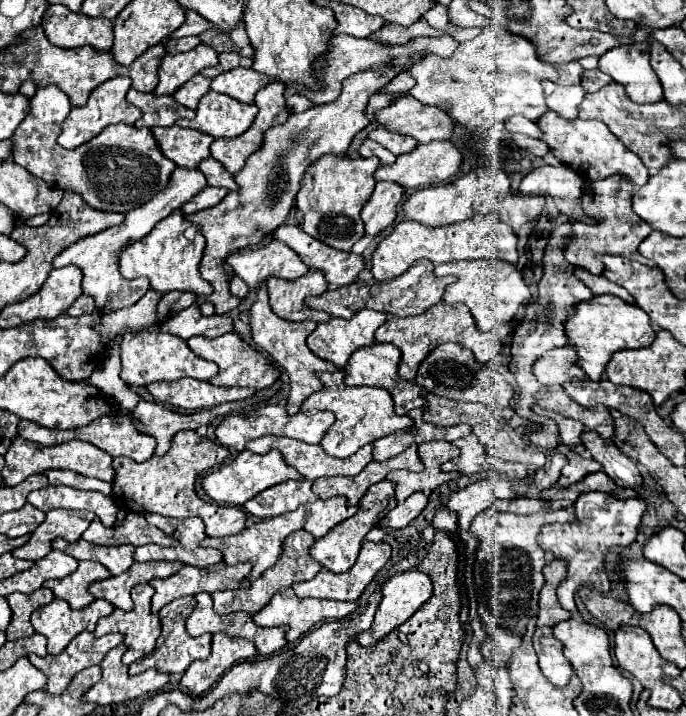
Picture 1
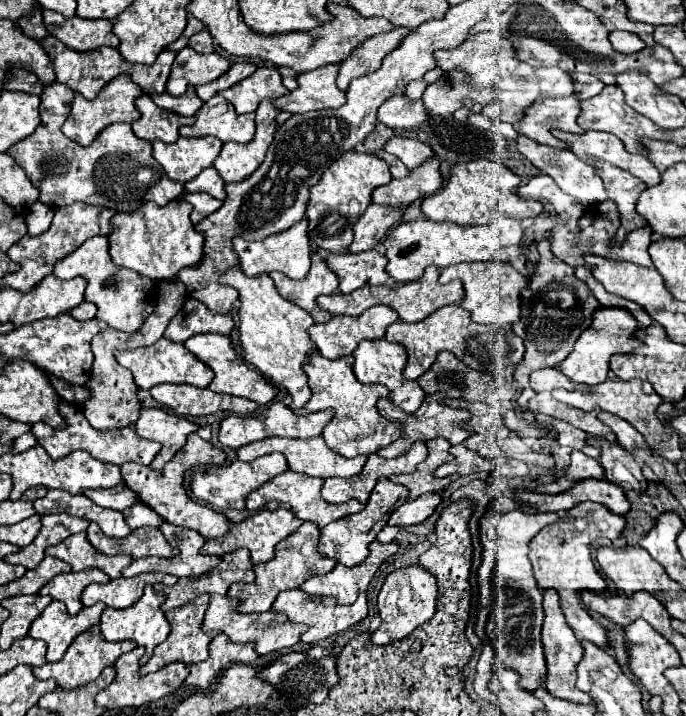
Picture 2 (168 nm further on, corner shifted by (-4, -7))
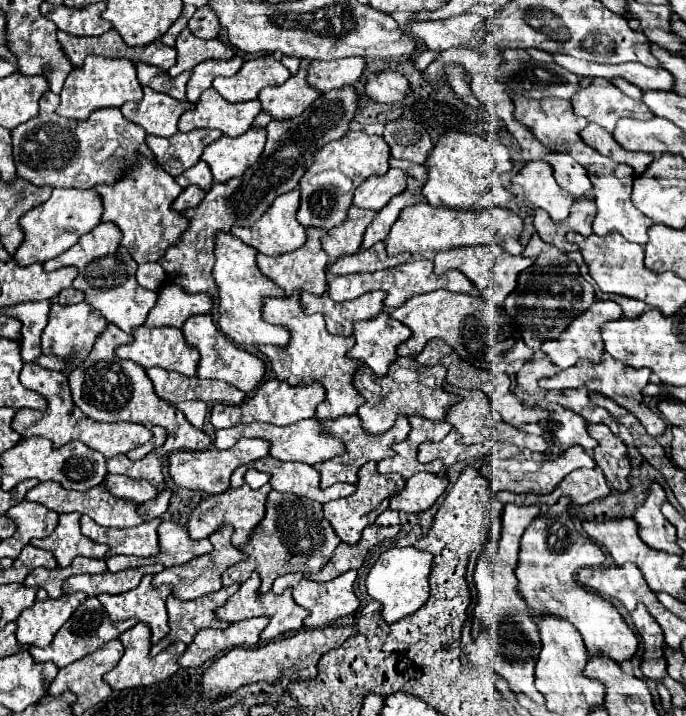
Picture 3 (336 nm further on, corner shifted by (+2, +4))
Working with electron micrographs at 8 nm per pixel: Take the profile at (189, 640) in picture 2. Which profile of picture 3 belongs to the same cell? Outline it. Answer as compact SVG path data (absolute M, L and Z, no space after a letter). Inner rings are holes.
M233 584L229 588L221 588L219 592L205 594L197 600L177 600L175 596L167 598L167 614L169 614L169 626L171 632L167 638L159 640L151 646L151 654L159 654L163 648L175 642L191 644L195 634L203 628L227 628L229 622L221 622L213 616L213 608L217 604L225 604L225 600L239 588L239 584Z

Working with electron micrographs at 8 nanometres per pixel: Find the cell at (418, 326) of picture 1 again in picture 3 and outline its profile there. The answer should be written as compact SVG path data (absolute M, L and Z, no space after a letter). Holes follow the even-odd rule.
M449 290L419 294L405 302L405 306L395 308L391 318L405 324L413 332L413 336L397 348L397 354L405 358L415 358L431 338L443 338L465 362L477 368L491 368L493 364L509 364L515 360L525 362L533 358L533 352L521 340L517 324L509 316L495 314L493 308L487 310L487 304L481 304L477 296L457 294Z

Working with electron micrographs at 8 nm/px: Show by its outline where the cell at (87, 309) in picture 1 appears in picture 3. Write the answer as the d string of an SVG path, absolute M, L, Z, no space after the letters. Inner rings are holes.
M67 288L65 292L61 292L57 296L57 302L61 302L61 304L79 304L83 300L85 300L83 292L81 290L75 290L75 288Z

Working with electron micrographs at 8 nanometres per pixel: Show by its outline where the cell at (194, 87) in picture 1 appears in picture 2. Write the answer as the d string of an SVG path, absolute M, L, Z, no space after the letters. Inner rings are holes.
M193 85L187 87L187 91L183 95L179 95L179 97L173 97L173 95L167 95L167 93L159 93L159 95L151 95L151 99L159 107L163 107L167 111L175 111L179 115L195 115L197 109L203 105L203 101L197 97Z

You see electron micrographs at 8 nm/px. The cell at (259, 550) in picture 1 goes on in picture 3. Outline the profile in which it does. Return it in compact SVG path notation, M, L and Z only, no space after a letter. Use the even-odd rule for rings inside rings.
M243 484L241 488L229 488L229 492L211 496L207 500L203 500L189 516L189 536L193 540L201 540L201 538L209 538L213 532L217 532L223 524L229 524L235 528L233 534L233 544L237 548L243 548L249 542L251 532L257 528L257 524L265 518L265 502L267 502L267 494L273 488L269 484L261 486L259 490L251 490L247 484Z

